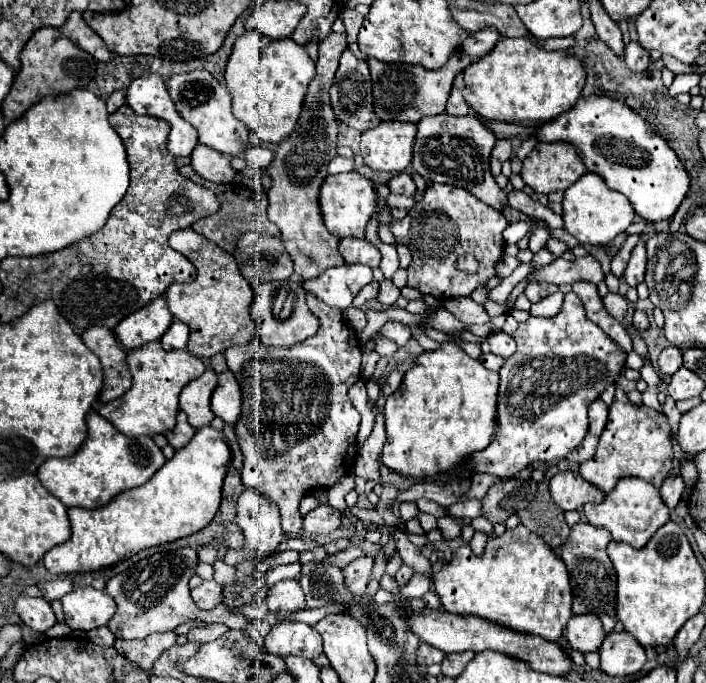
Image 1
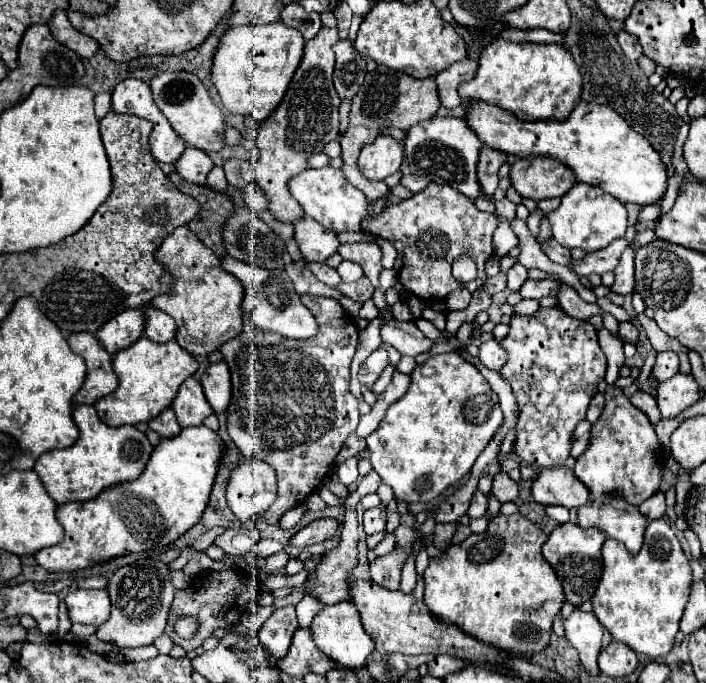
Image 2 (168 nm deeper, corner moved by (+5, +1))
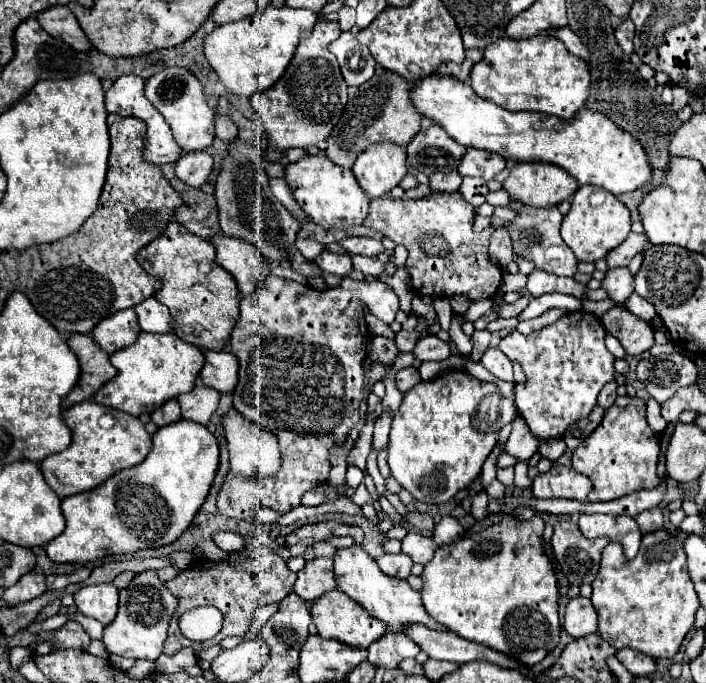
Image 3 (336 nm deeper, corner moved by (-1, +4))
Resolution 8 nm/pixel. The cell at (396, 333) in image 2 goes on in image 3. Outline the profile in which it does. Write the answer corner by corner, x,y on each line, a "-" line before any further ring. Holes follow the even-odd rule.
426,336
418,340
414,348
414,356
418,360
446,360
450,356
450,346
442,342
438,336

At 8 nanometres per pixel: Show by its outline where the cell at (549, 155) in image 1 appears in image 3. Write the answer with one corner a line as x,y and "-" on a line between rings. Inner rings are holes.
516,164
504,182
512,200
534,208
550,208
568,200
578,184
554,164

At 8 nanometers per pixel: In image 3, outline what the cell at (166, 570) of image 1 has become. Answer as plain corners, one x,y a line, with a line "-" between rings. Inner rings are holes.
154,570
140,572
132,578
130,586
120,592
120,606
114,622
104,626
104,646
110,654
118,654
122,658
144,658
154,662
162,654
162,646
166,640
168,622
178,606
178,600
164,588
164,582
156,578

